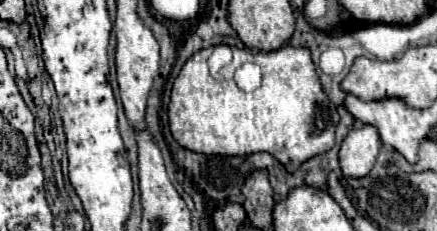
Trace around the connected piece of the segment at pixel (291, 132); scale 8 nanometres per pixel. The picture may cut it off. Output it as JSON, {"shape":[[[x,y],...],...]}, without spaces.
{"shape":[[[283,46],[271,52],[237,50],[235,62],[241,64],[249,60],[261,66],[263,82],[255,92],[243,92],[233,78],[213,78],[207,66],[211,52],[213,48],[195,52],[185,62],[171,88],[167,106],[169,130],[183,148],[197,154],[219,156],[267,152],[289,172],[295,172],[305,160],[333,148],[339,114],[331,108],[327,94],[321,90],[309,48]]]}

